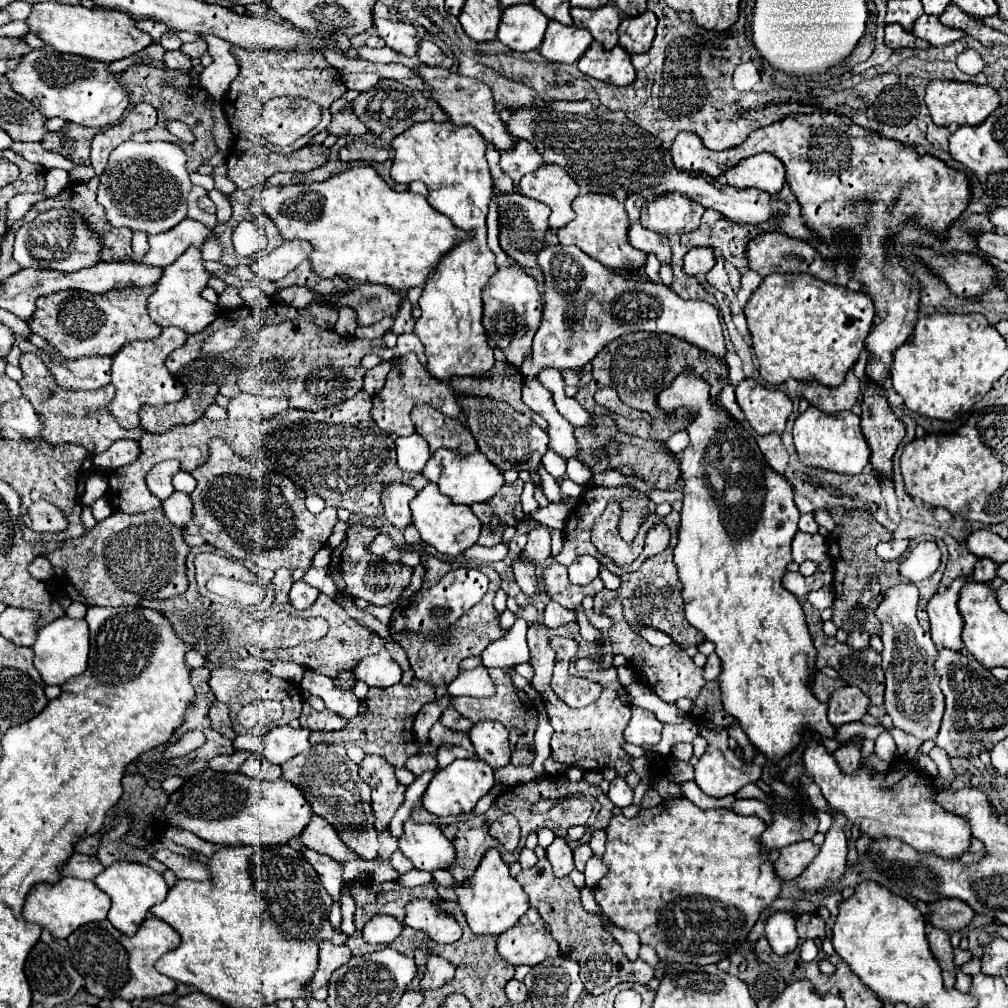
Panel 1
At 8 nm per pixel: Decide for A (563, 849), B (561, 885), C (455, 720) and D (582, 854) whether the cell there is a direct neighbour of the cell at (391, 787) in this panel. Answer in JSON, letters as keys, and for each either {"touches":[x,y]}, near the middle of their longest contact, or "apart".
{"A":"apart","B":"apart","C":"apart","D":"apart"}

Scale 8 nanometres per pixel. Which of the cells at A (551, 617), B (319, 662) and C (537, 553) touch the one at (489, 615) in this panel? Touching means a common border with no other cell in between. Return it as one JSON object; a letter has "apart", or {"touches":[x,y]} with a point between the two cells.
{"A":"apart","B":{"touches":[404,652]},"C":"apart"}

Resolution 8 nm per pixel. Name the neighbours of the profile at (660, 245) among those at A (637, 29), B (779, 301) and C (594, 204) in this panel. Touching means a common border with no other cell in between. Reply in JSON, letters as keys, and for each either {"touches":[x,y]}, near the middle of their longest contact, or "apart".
{"A":"apart","B":"apart","C":{"touches":[630,243]}}

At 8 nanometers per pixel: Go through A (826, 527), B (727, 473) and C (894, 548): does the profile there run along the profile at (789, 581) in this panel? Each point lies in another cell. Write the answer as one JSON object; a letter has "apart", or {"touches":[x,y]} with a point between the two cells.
{"A":"apart","B":{"touches":[788,589]},"C":"apart"}

